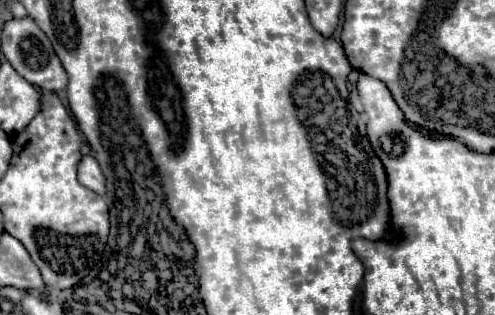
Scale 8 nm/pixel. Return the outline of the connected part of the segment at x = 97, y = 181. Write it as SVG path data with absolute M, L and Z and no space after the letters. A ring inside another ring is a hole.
M93 155L81 157L81 161L77 165L77 177L79 177L79 183L83 183L87 189L97 191L101 195L105 193L105 177Z

